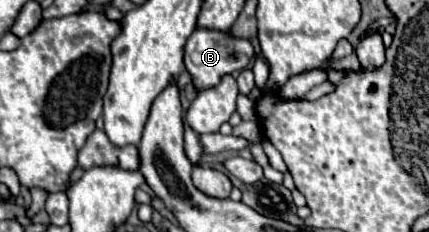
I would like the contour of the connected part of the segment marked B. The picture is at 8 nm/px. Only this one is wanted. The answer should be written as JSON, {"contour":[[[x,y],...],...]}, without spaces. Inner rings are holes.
{"contour":[[[196,29],[184,49],[184,65],[192,77],[192,85],[196,87],[196,91],[204,91],[204,89],[216,87],[222,81],[222,77],[248,69],[254,55],[256,55],[256,51],[254,51],[254,45],[250,39],[236,37],[228,31]]]}

